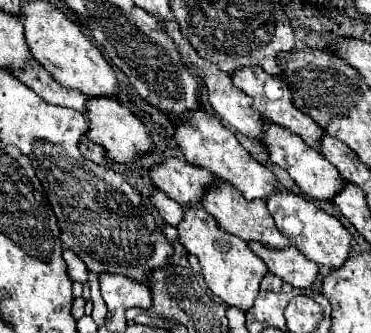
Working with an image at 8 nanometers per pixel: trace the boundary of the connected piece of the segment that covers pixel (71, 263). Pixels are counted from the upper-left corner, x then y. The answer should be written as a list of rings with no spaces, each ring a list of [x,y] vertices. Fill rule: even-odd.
[[[68,249],[62,253],[62,257],[64,257],[66,265],[68,265],[68,277],[72,281],[86,283],[88,281],[88,269],[84,267],[84,263],[76,255],[72,255],[72,251],[68,251]]]

